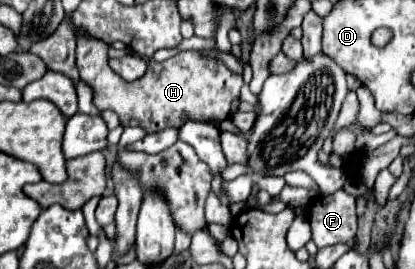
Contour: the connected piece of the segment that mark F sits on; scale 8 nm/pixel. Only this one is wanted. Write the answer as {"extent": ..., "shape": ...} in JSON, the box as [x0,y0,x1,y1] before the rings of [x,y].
{"extent":[308,190,358,249],"shape":[[[340,190],[334,196],[318,198],[308,208],[312,240],[320,249],[344,242],[350,244],[358,232],[356,200]]]}

